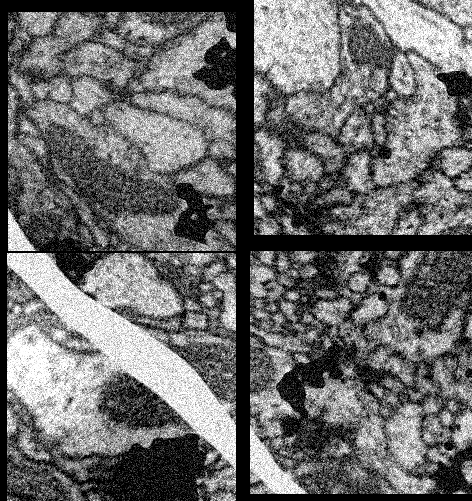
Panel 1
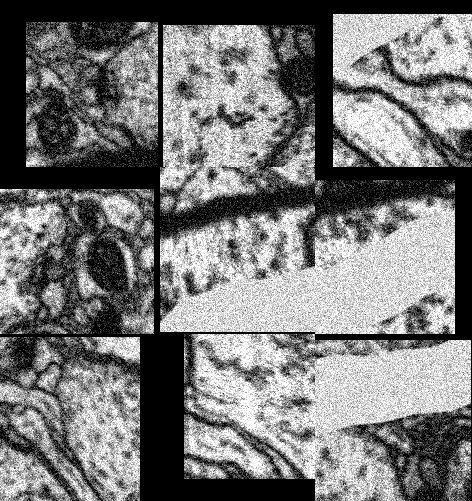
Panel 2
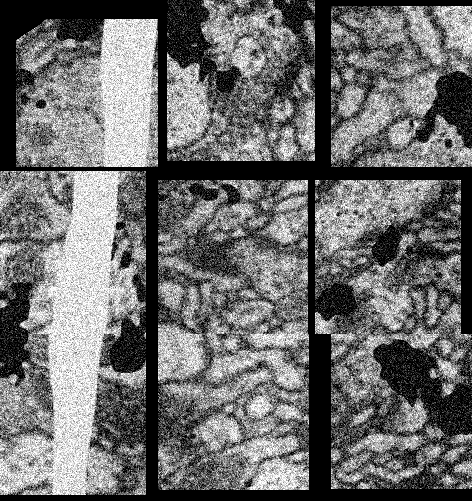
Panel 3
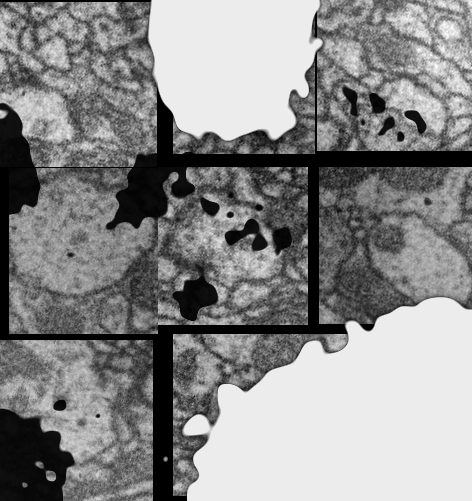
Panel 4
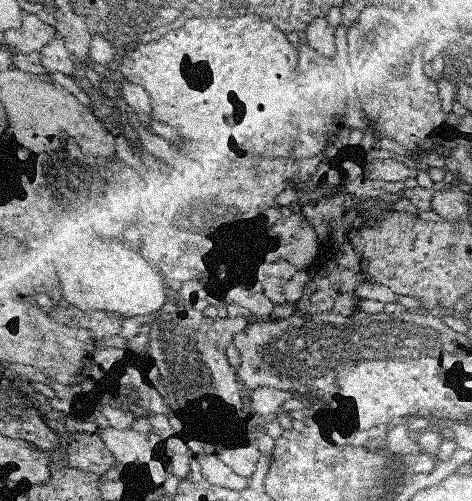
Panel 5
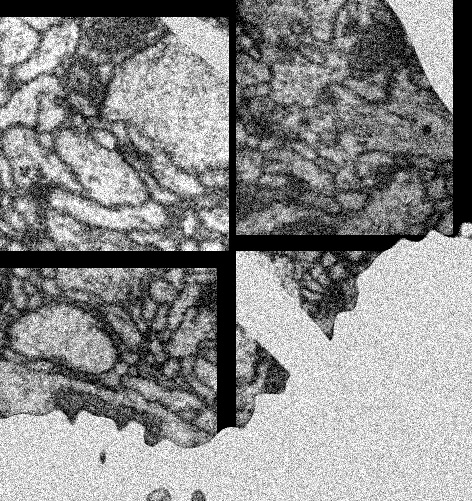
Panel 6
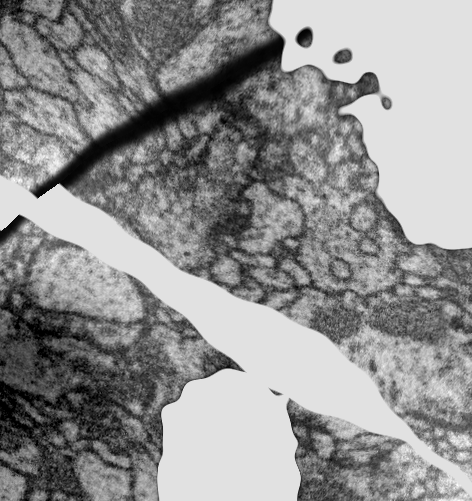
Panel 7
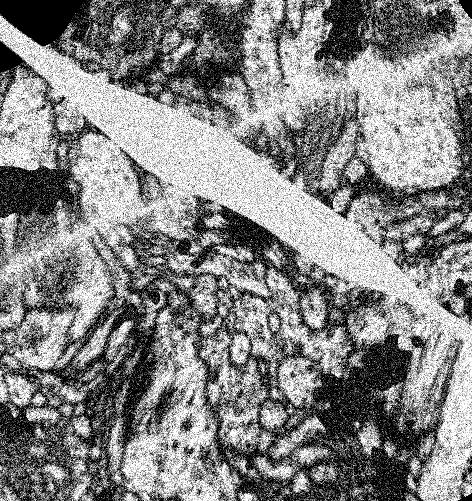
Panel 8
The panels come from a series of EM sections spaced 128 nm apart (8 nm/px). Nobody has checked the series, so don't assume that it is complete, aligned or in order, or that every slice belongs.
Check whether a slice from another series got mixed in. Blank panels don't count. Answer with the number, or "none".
2

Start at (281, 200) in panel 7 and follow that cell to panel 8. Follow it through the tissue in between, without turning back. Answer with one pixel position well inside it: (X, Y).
(238, 276)

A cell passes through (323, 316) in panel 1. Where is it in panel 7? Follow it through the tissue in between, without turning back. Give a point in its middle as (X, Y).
(274, 279)

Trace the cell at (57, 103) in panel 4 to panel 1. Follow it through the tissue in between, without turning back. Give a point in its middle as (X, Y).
(171, 148)

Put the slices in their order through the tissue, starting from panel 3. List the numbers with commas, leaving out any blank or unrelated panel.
3, 4, 5, 7, 8, 6, 1

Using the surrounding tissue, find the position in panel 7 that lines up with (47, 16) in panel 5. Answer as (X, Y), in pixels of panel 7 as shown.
(84, 11)

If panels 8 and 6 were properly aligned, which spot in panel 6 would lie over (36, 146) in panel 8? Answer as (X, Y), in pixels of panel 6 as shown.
(3, 379)

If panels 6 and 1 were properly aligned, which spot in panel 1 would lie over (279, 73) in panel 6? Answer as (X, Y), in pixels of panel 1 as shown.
(349, 303)

